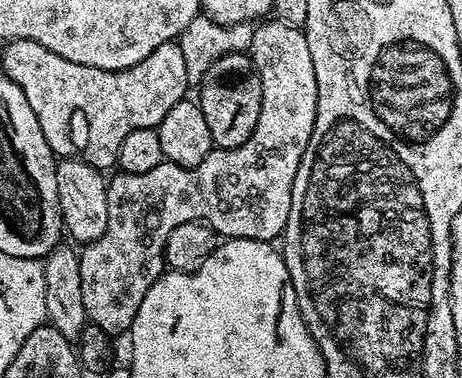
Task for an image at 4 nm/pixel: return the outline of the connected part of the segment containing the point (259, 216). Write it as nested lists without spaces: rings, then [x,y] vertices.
[[[267,19],[255,25],[249,56],[259,73],[263,92],[261,115],[249,140],[232,149],[212,148],[211,154],[192,169],[164,163],[144,173],[119,171],[115,178],[112,176],[108,180],[109,223],[105,227],[105,235],[96,241],[86,242],[79,253],[81,296],[85,299],[87,320],[101,327],[101,331],[118,335],[130,330],[137,307],[141,307],[141,299],[145,299],[145,291],[149,291],[149,287],[153,287],[153,283],[165,272],[163,252],[173,227],[202,221],[223,239],[244,237],[270,242],[274,242],[286,227],[293,179],[297,179],[297,167],[305,155],[305,147],[313,135],[313,123],[317,119],[317,75],[313,71],[313,55],[309,55],[307,34],[303,29]]]

